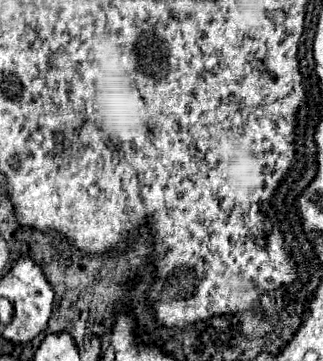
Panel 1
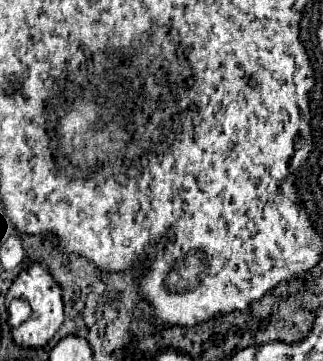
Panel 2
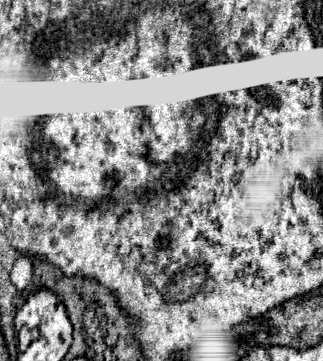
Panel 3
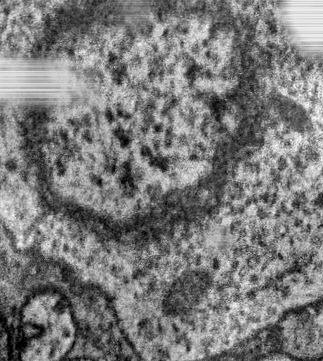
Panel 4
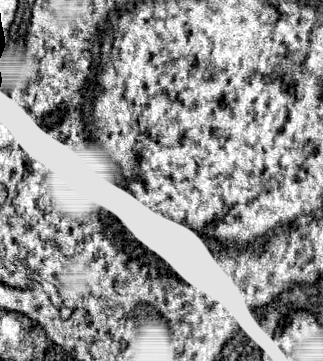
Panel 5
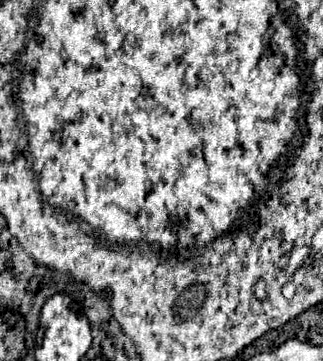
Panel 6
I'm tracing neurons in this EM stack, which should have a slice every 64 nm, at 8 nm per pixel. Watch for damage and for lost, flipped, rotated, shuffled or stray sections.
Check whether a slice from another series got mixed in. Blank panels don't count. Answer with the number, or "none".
none

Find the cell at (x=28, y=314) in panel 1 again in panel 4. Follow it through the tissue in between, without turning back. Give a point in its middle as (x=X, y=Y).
(x=58, y=331)

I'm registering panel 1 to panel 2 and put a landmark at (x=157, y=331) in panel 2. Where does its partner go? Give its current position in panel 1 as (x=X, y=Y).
(x=144, y=339)

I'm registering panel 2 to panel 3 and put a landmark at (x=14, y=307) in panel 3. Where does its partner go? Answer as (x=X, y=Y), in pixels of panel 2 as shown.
(x=7, y=284)

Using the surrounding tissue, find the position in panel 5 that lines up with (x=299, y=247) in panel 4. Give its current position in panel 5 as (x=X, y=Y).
(x=33, y=266)

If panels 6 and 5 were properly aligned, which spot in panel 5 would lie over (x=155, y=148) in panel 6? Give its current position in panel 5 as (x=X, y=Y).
(x=218, y=158)

